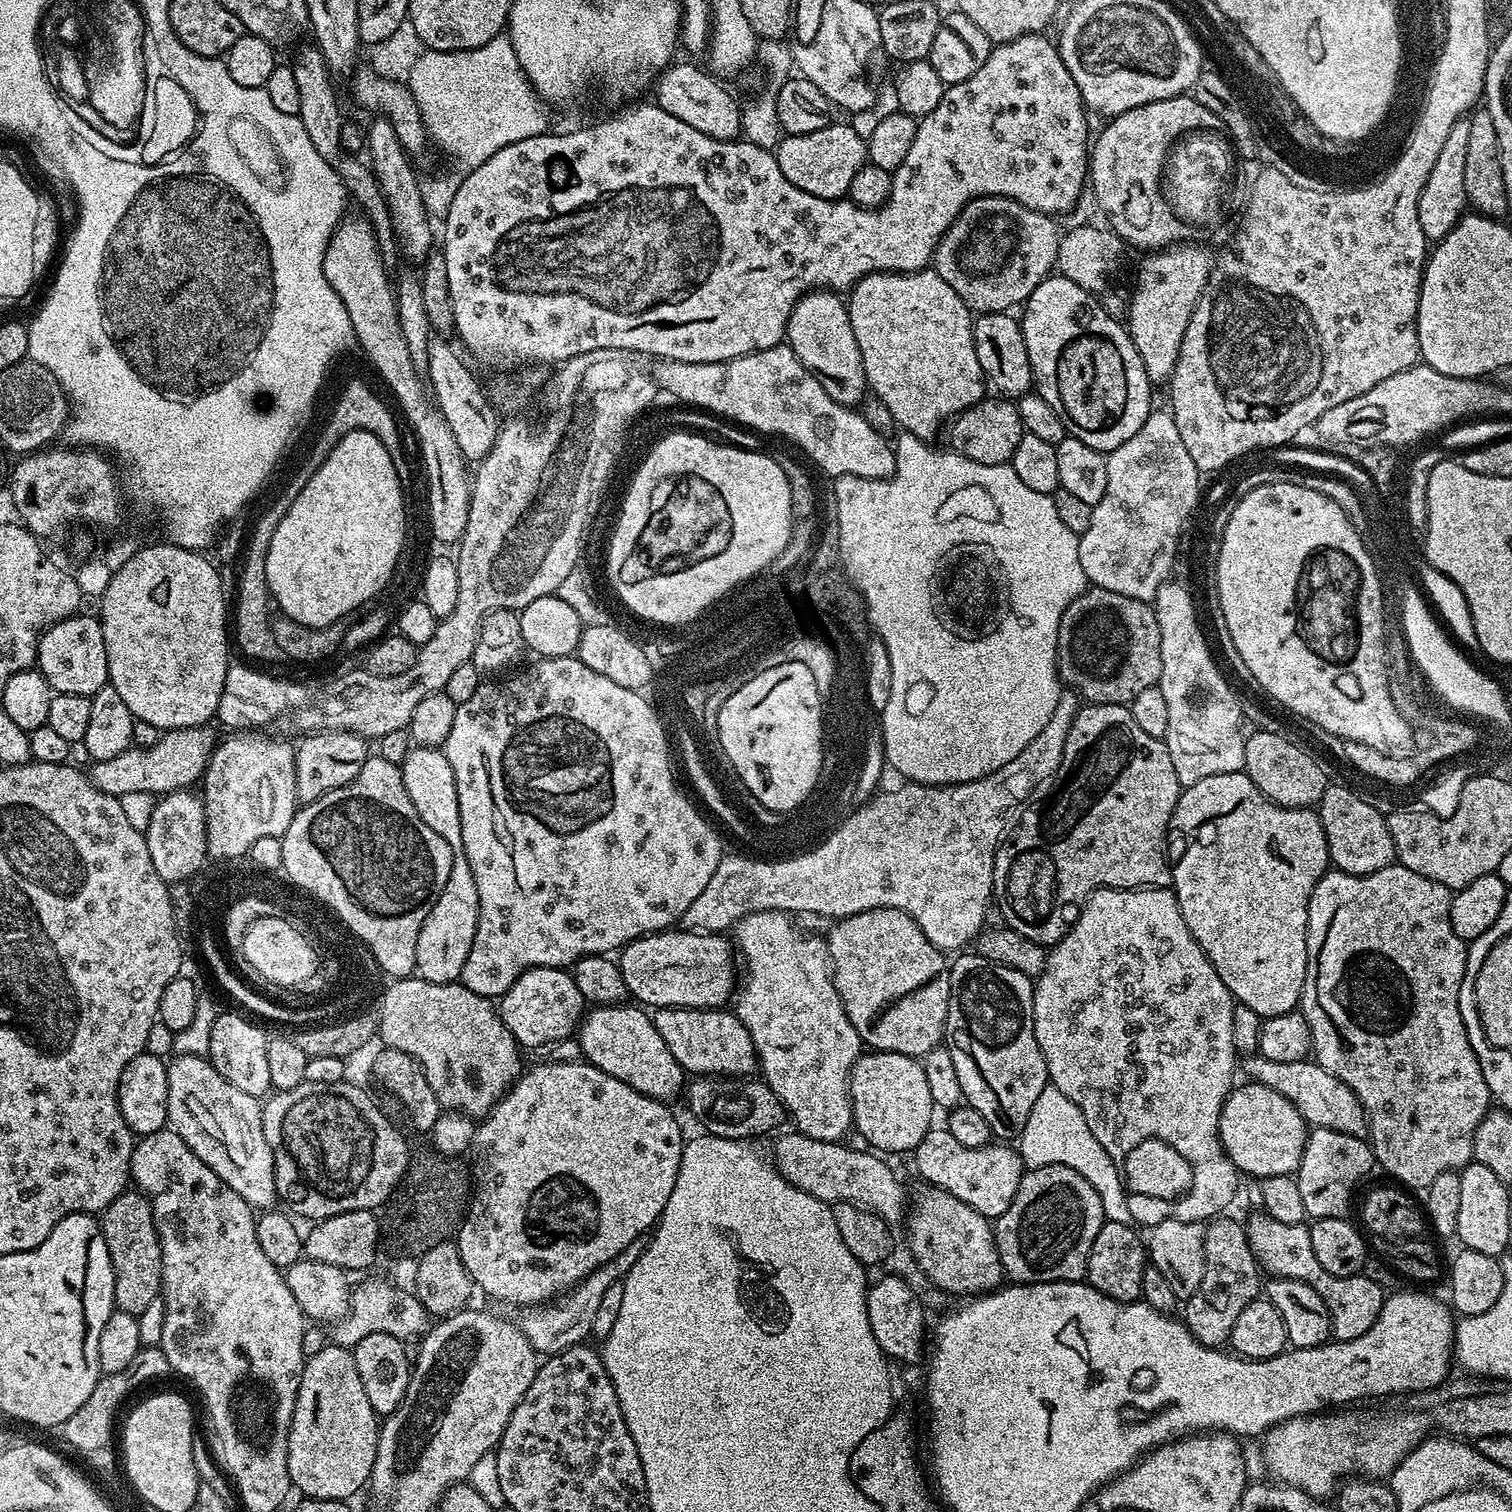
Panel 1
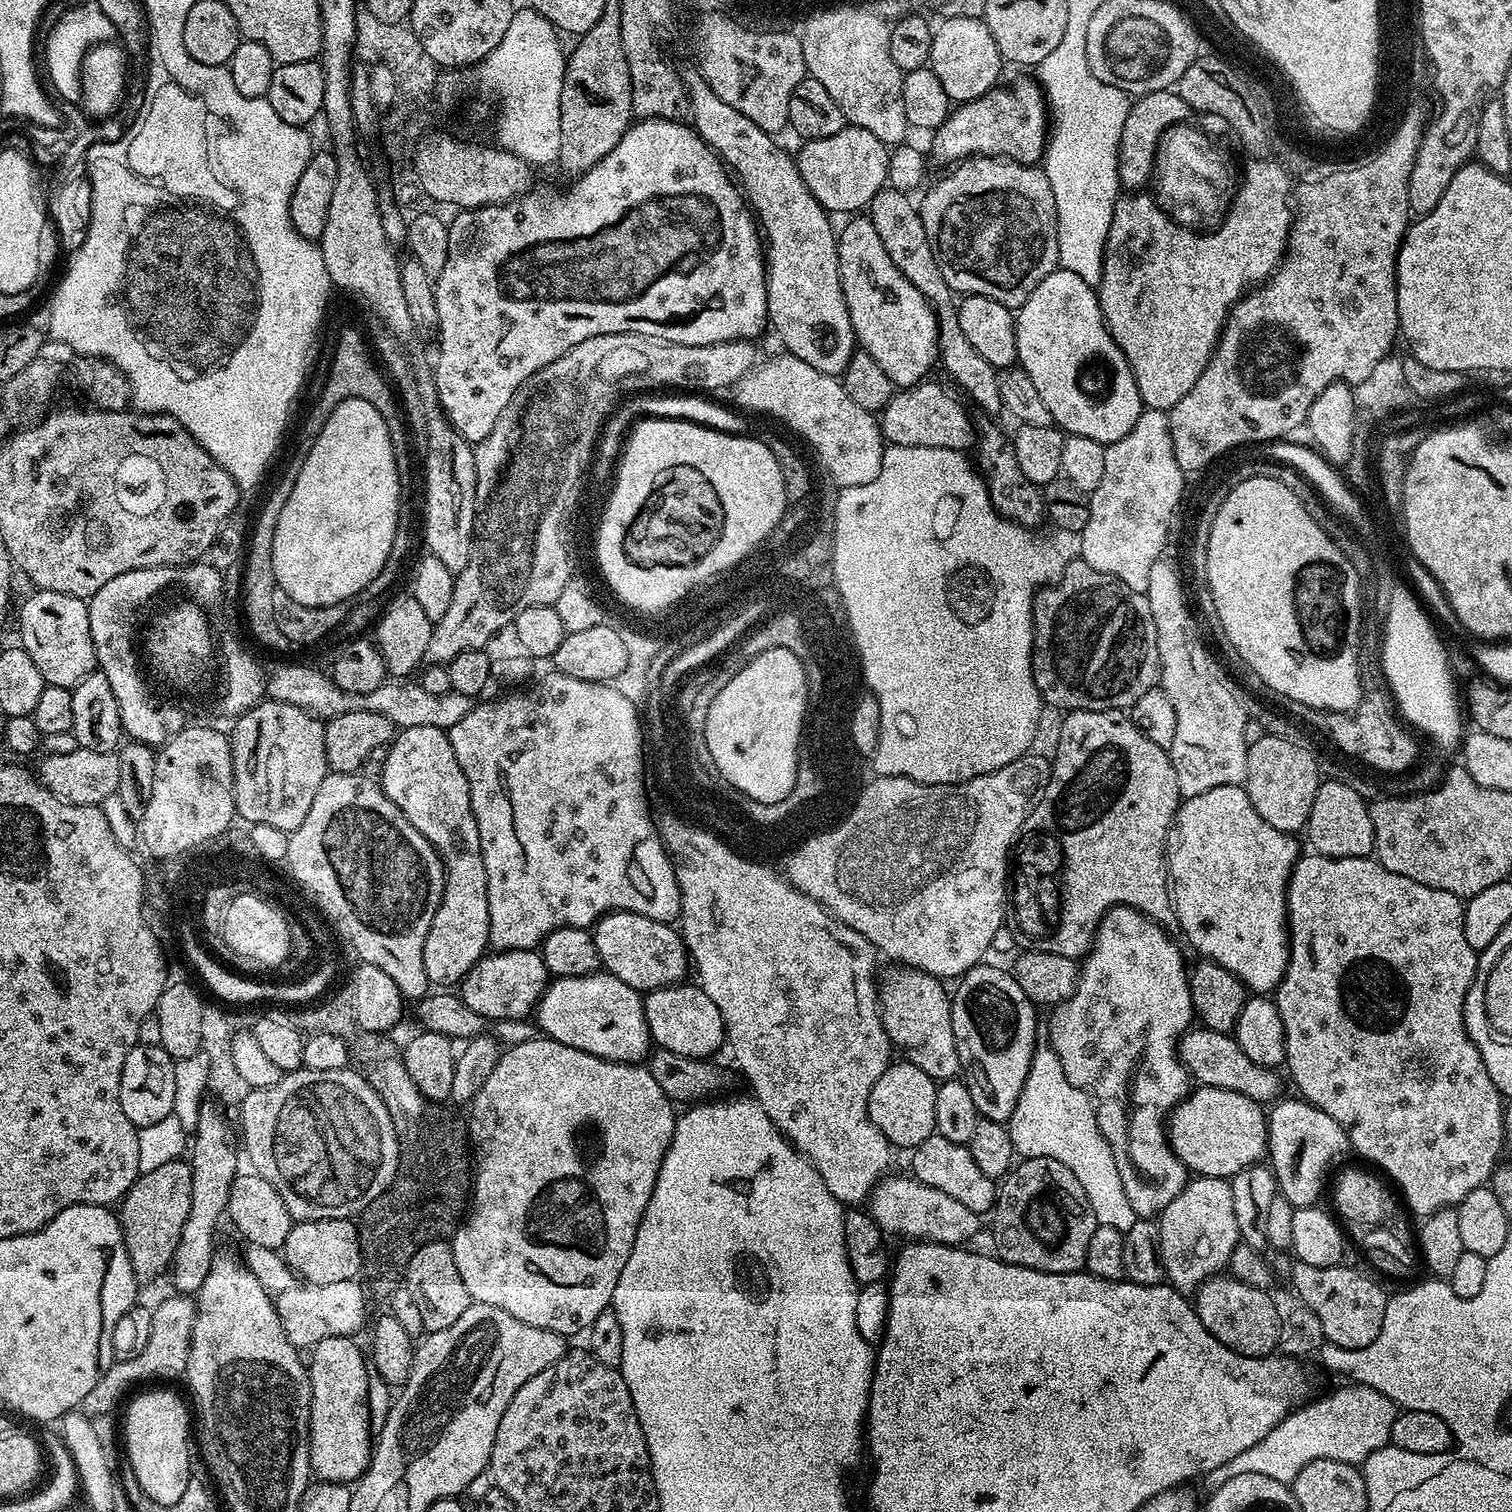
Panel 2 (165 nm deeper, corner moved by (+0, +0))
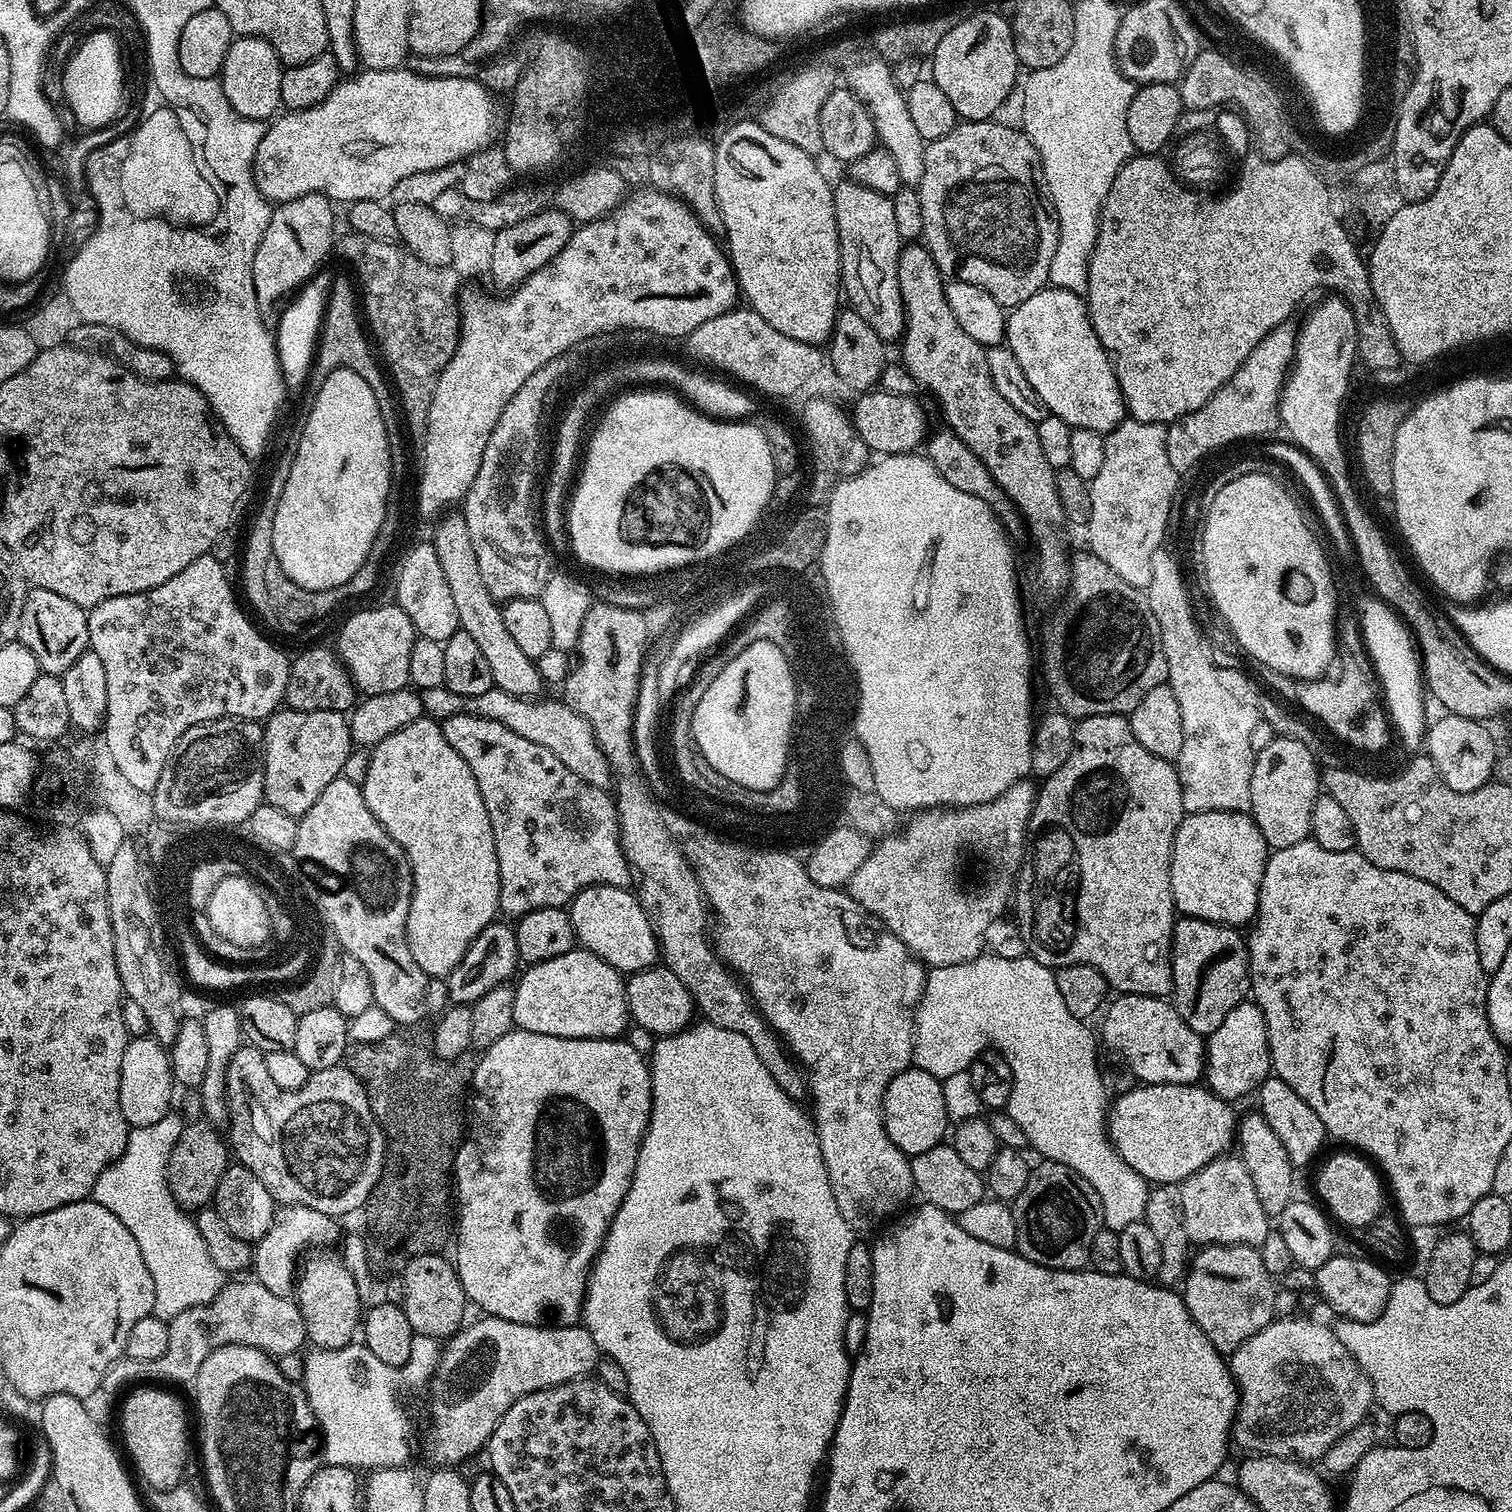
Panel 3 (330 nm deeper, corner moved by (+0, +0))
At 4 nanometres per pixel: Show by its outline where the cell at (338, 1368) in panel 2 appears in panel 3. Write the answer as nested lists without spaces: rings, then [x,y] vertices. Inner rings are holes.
[[[332,1250],[313,1256],[316,1257],[308,1265],[303,1265],[296,1282],[298,1307],[304,1319],[305,1337],[309,1341],[313,1340],[316,1348],[344,1348],[353,1343],[355,1336],[352,1335],[355,1332],[357,1335],[362,1324],[360,1288],[355,1280],[357,1277]]]

